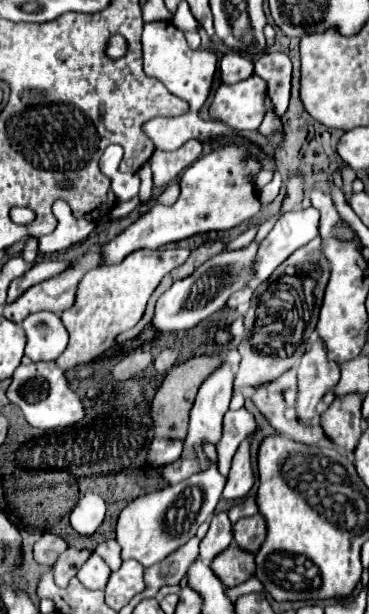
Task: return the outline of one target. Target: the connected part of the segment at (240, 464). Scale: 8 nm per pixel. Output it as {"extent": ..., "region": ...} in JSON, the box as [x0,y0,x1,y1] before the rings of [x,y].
{"extent":[224,433,254,499],"region":[[[250,433],[238,447],[234,459],[232,459],[232,469],[224,487],[224,497],[226,499],[242,499],[248,495],[248,491],[254,485],[254,471],[252,471],[252,459],[250,459],[250,445],[252,445],[254,433]]]}

